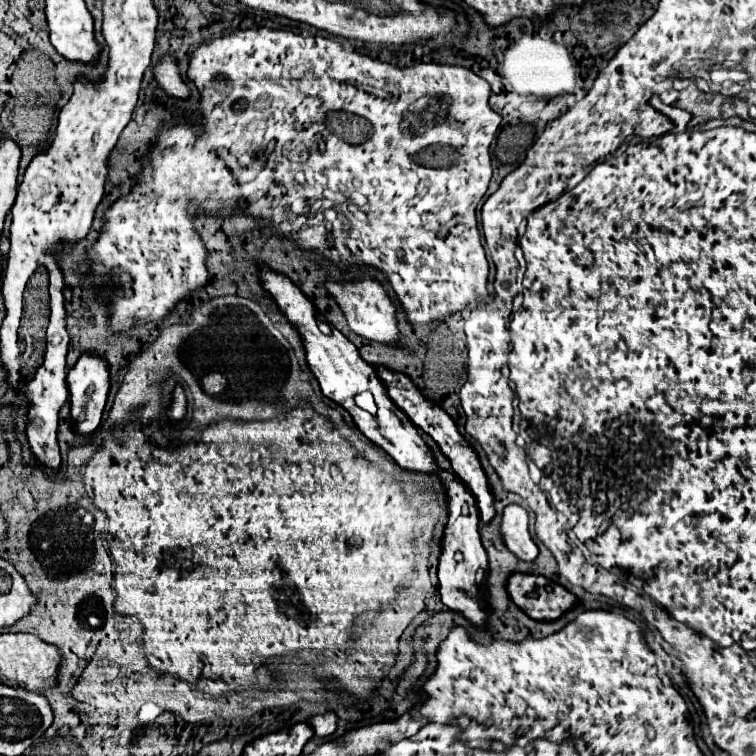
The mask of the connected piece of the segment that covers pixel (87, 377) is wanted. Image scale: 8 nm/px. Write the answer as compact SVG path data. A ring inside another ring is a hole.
M84 352L74 368L68 372L68 390L70 390L70 402L72 402L72 428L78 434L92 434L100 420L102 412L106 406L108 390L110 390L110 372L108 372L108 362L102 356L88 354Z

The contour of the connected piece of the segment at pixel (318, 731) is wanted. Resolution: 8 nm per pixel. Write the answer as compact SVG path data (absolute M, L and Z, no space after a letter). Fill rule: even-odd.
M328 712L324 716L314 716L310 720L310 726L318 738L326 738L336 732L336 716L334 716L334 712Z

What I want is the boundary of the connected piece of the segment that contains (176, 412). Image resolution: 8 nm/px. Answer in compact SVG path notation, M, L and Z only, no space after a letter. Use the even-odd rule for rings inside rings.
M178 386L174 390L174 402L168 408L168 416L170 420L180 420L184 414L186 414L186 398L184 398L184 390Z

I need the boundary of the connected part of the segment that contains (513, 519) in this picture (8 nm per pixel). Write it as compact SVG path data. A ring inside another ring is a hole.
M510 504L504 508L504 516L502 516L502 536L506 546L520 558L526 562L536 560L538 556L538 546L532 540L532 536L528 534L528 512L526 508L518 506L518 504Z

